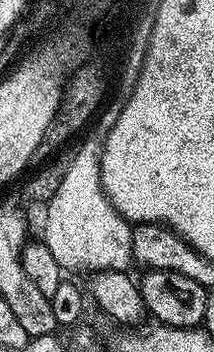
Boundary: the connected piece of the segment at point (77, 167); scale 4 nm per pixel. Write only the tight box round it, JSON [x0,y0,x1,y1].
[42,142,133,271]

